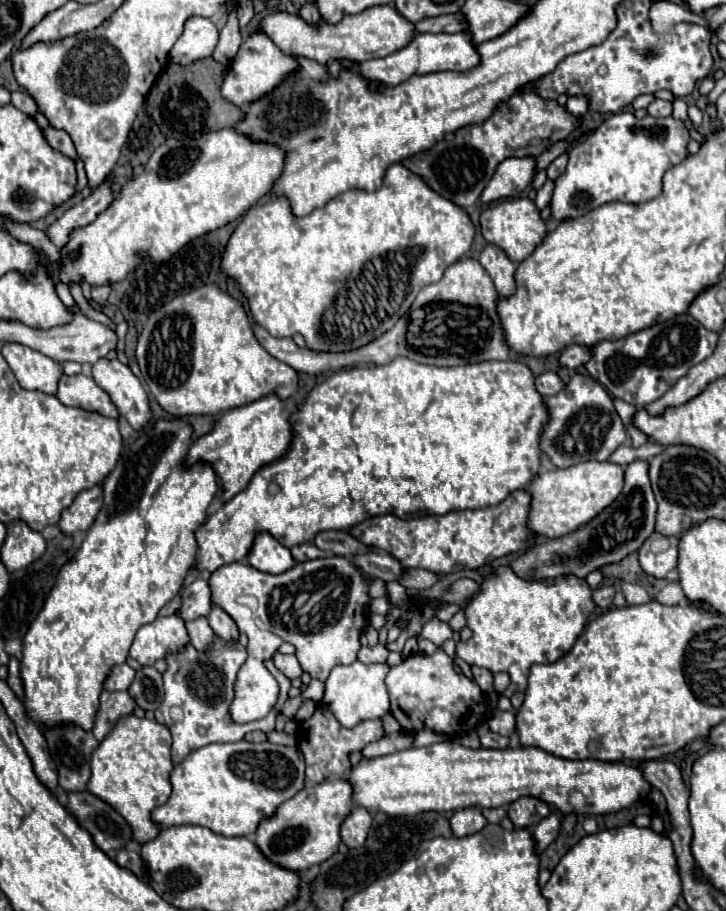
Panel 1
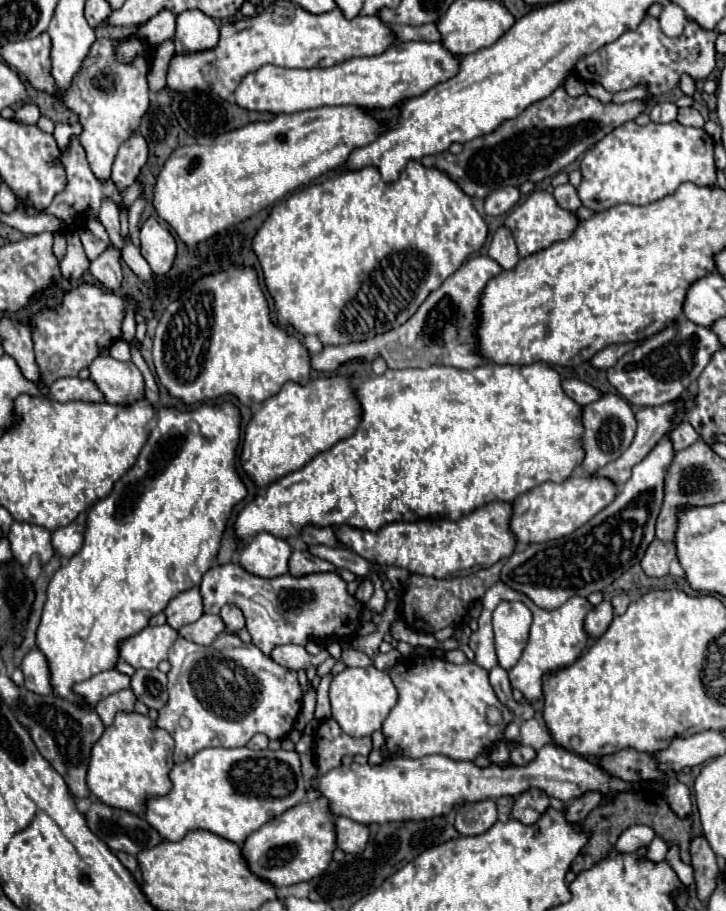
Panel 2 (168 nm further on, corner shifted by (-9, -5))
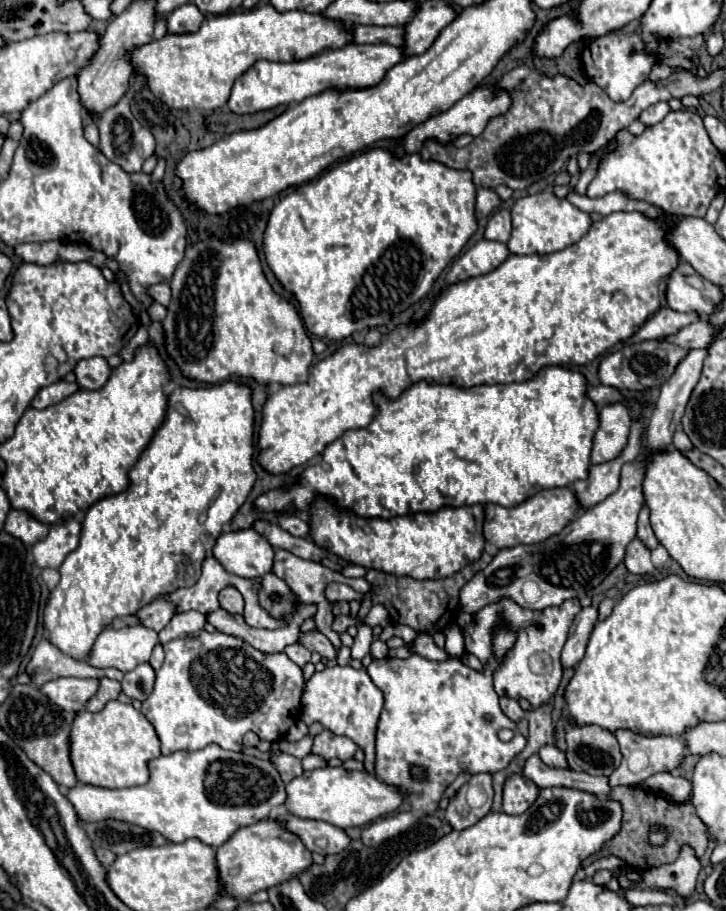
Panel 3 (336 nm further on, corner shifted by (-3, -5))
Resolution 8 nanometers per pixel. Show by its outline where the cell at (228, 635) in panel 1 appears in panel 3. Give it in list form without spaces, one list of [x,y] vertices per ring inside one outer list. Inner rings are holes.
[[[232,587],[220,591],[220,607],[232,615],[240,615],[244,611],[244,599]]]

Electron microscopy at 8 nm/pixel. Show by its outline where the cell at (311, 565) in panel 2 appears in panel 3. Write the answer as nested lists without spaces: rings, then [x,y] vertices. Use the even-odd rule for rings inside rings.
[[[278,549],[276,551],[276,561],[274,561],[274,575],[280,577],[282,581],[286,581],[286,585],[298,595],[298,599],[302,603],[316,603],[316,615],[314,615],[314,623],[316,623],[316,629],[322,631],[336,647],[340,647],[340,637],[332,631],[332,621],[334,621],[334,615],[332,615],[332,603],[326,599],[324,595],[324,589],[326,585],[330,585],[332,581],[340,581],[340,583],[346,583],[352,587],[356,592],[366,593],[371,587],[365,578],[347,578],[342,573],[336,573],[328,567],[324,567],[322,563],[316,563],[316,561],[306,561],[306,559],[300,559],[296,555],[292,555],[290,551],[284,551],[284,549]]]

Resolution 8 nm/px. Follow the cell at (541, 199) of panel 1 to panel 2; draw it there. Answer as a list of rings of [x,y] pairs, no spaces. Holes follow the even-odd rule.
[[[570,183],[556,187],[556,189],[554,189],[554,197],[556,197],[556,201],[558,201],[564,209],[570,209],[570,211],[576,211],[576,209],[582,205],[576,187],[572,187]]]

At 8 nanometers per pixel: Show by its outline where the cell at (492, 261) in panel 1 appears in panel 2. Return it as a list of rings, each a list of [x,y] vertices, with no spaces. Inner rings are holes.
[[[504,225],[498,227],[498,231],[492,237],[488,255],[498,261],[502,265],[502,269],[512,269],[520,257],[518,257],[518,249],[516,249],[516,241],[514,235],[510,233],[510,229],[506,229]]]

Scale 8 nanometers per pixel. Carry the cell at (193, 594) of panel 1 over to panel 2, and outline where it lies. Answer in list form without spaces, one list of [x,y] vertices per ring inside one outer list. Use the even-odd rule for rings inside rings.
[[[198,587],[188,589],[178,597],[174,597],[166,605],[164,613],[166,613],[166,623],[174,629],[180,629],[182,625],[198,621],[202,615],[202,597],[198,593]]]

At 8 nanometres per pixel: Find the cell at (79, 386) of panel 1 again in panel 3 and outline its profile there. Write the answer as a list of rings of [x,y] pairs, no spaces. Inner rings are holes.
[[[56,381],[56,383],[52,383],[52,385],[48,385],[48,387],[42,387],[42,389],[38,391],[38,395],[36,395],[34,401],[32,401],[32,407],[34,407],[34,409],[46,409],[46,407],[56,405],[58,401],[64,401],[66,397],[74,395],[78,389],[80,389],[78,383]]]

